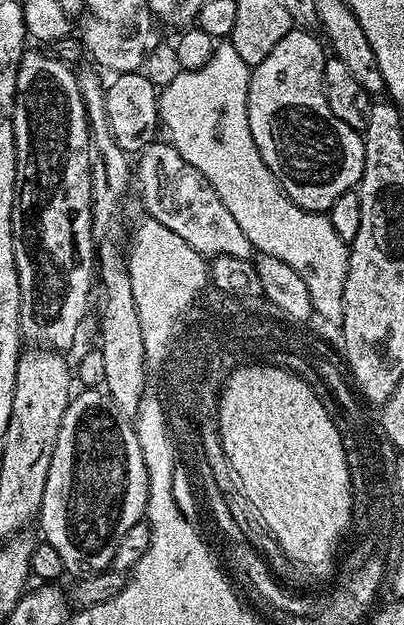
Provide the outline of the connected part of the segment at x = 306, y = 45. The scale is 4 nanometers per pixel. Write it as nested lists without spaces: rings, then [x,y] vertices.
[[[308,29],[288,31],[286,37],[282,37],[282,41],[278,41],[278,45],[274,45],[274,49],[270,49],[268,56],[257,67],[251,68],[252,76],[248,86],[248,120],[250,121],[250,133],[254,137],[254,145],[258,145],[258,153],[262,157],[262,161],[270,169],[270,173],[274,173],[274,177],[280,183],[280,188],[304,211],[324,213],[327,212],[329,207],[334,205],[334,201],[338,201],[338,197],[342,197],[342,193],[353,190],[359,184],[360,178],[363,177],[364,136],[361,132],[350,129],[350,125],[346,125],[346,121],[338,121],[338,117],[334,117],[334,112],[330,109],[330,105],[326,101],[326,93],[324,92],[326,47],[319,38],[316,40],[312,34],[313,32]]]

